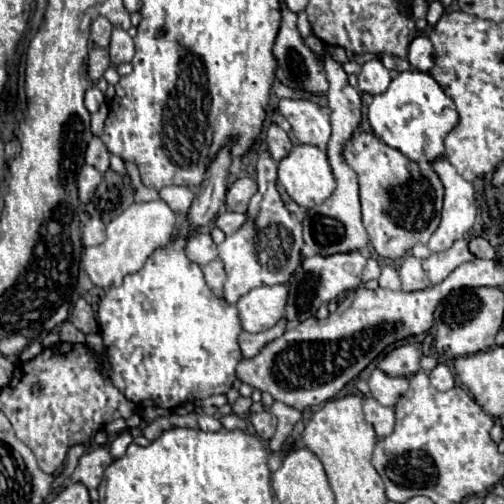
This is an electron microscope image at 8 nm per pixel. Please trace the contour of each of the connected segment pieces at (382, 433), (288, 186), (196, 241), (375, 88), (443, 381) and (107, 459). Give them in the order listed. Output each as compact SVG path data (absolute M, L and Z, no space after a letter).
M374 397L364 399L364 415L366 421L374 427L378 437L386 437L394 429L394 409L380 405Z
M296 145L280 163L278 163L278 183L286 189L286 193L306 209L312 209L314 205L320 205L324 199L328 199L336 187L332 169L326 159L326 151L318 149L316 145Z
M198 233L198 235L190 237L184 251L186 251L186 257L190 261L198 263L200 267L218 257L218 251L216 251L216 245L214 245L210 233Z
M372 59L372 61L366 61L362 65L362 71L358 75L358 89L360 91L366 91L370 95L376 95L376 93L384 93L390 85L390 71L382 65L380 59Z
M438 363L432 371L430 371L430 381L432 385L438 389L438 391L448 391L456 385L456 379L452 375L452 371L448 369L448 365L444 363Z
M96 447L90 453L84 453L78 461L78 467L72 473L74 483L84 483L88 489L96 489L100 485L104 469L112 463L112 455L106 447Z

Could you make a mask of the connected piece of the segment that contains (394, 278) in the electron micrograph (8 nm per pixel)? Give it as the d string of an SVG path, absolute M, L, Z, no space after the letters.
M382 267L382 275L380 275L380 287L382 289L400 289L400 277L398 277L398 271L394 267Z

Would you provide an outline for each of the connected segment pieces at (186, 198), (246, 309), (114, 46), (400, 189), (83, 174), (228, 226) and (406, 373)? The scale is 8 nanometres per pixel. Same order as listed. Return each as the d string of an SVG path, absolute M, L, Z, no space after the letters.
M162 187L160 197L168 203L174 213L188 213L194 193L188 187Z
M262 285L238 299L236 307L240 311L242 329L258 333L270 329L284 315L284 305L288 297L286 285Z
M114 27L112 29L112 39L110 39L108 51L110 51L112 65L128 63L134 57L134 41L132 41L132 37L124 29Z
M354 133L344 147L344 157L358 175L362 221L376 253L396 261L416 243L426 243L440 223L444 189L438 175L428 169L428 179L422 177L420 183L420 167L372 133Z
M84 165L80 169L80 175L78 175L78 195L80 195L82 203L88 203L88 199L92 197L96 187L100 185L102 177L104 175L98 169L92 169L92 165Z
M226 211L226 213L222 213L222 215L216 217L214 225L216 225L218 229L222 229L226 235L232 235L234 231L240 229L240 225L242 225L244 221L246 221L246 213L230 213L230 211Z
M412 343L400 345L378 361L378 367L392 377L410 377L420 369L420 349Z

